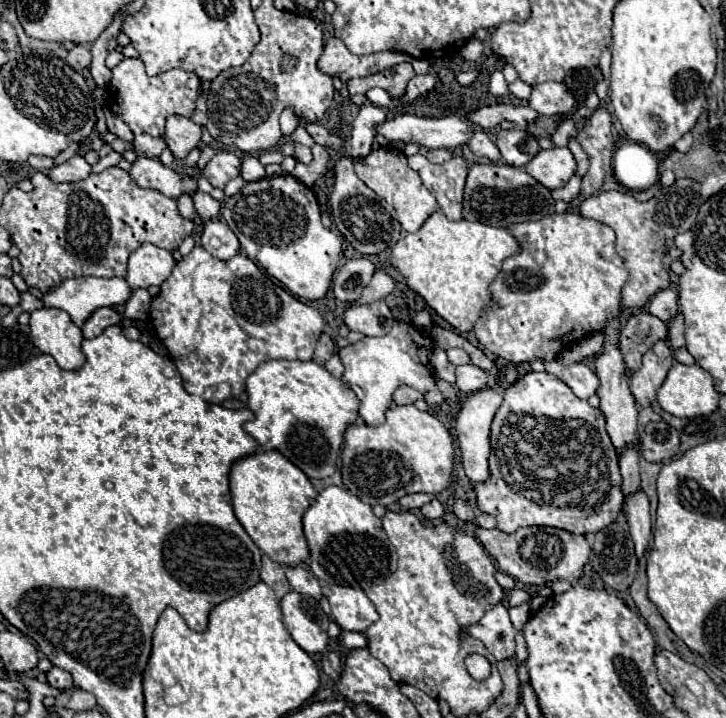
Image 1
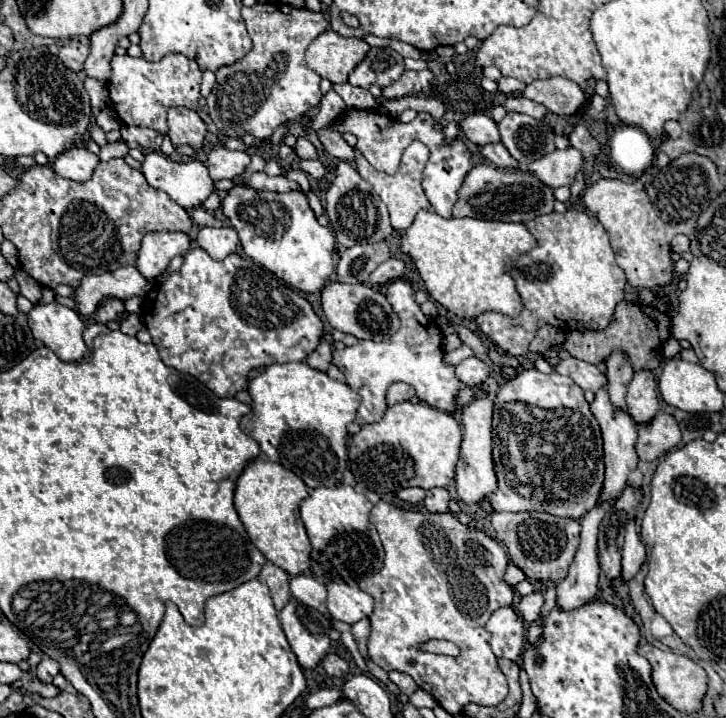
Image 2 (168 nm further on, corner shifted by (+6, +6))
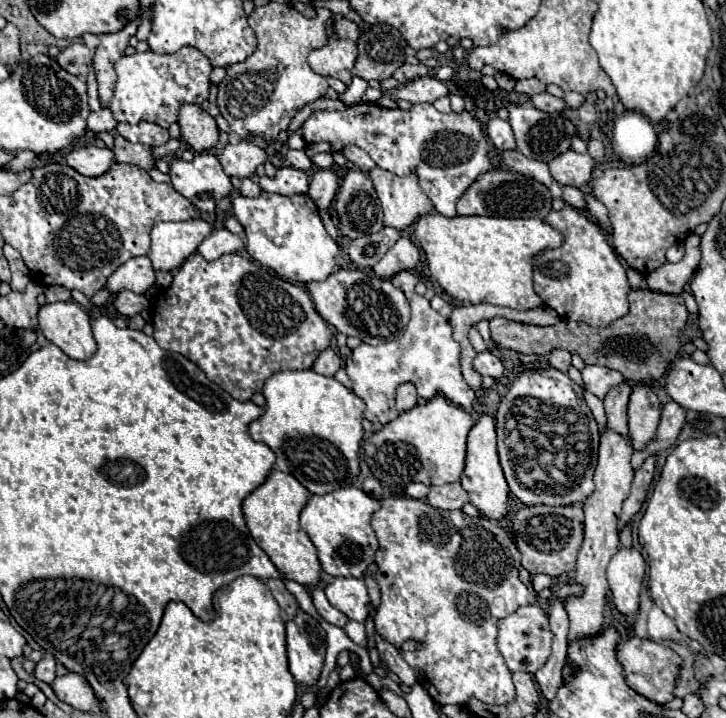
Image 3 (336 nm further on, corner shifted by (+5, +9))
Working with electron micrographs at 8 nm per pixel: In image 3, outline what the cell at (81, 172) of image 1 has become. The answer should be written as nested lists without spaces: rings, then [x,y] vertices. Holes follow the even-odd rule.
[[[84,146],[66,154],[66,164],[72,166],[82,176],[102,176],[112,162],[114,162],[114,154],[108,148]]]

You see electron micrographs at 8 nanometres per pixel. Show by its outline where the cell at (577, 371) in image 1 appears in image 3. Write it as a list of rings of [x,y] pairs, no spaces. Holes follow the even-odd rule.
[[[586,364],[582,370],[582,380],[584,380],[584,388],[588,392],[596,394],[598,398],[604,398],[612,386],[624,382],[624,376],[616,370],[606,368],[606,366]]]

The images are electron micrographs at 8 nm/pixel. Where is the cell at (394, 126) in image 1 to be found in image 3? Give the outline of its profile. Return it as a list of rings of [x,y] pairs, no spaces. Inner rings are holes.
[[[498,116],[496,118],[490,118],[486,122],[486,136],[490,138],[490,142],[498,148],[498,150],[504,150],[504,148],[516,148],[516,142],[514,142],[514,136],[512,136],[512,128],[506,120],[500,120]]]

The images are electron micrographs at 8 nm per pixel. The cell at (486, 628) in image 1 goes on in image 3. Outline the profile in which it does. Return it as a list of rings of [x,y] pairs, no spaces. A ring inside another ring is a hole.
[[[522,606],[510,616],[498,620],[498,638],[496,638],[498,650],[506,660],[506,666],[512,672],[528,672],[534,674],[538,668],[544,666],[544,662],[550,656],[550,644],[552,644],[552,632],[548,626],[548,616],[538,606]]]

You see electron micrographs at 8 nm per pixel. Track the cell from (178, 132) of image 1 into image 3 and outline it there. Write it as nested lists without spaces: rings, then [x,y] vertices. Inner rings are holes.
[[[182,104],[178,112],[180,140],[196,152],[210,150],[218,142],[216,120],[196,104]]]

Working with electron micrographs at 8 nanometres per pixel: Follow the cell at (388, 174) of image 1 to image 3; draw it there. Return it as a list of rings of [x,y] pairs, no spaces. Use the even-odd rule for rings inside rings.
[[[376,166],[368,174],[374,182],[384,210],[384,226],[406,230],[414,224],[418,216],[424,216],[434,210],[432,200],[418,186],[416,172],[410,172],[408,176],[400,178]]]

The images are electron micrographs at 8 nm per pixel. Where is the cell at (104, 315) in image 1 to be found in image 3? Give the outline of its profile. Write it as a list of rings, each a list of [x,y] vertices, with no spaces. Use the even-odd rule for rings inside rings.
[[[122,290],[122,292],[118,292],[116,298],[114,298],[114,308],[116,308],[116,312],[120,312],[122,316],[128,316],[128,318],[132,318],[132,316],[138,314],[138,312],[142,312],[146,306],[148,306],[146,296],[134,294],[134,292],[130,292],[130,290]]]

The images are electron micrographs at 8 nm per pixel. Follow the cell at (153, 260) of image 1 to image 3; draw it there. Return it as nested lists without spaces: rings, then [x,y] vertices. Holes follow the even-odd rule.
[[[204,220],[158,222],[150,232],[152,244],[148,258],[152,262],[152,268],[176,272],[180,264],[196,252],[210,230],[212,226]]]

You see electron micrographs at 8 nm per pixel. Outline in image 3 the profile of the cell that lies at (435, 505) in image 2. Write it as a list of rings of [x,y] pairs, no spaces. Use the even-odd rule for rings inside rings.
[[[454,482],[454,484],[442,484],[442,486],[432,486],[430,494],[428,494],[428,504],[434,508],[442,508],[442,510],[456,510],[462,508],[468,502],[468,494],[464,492],[464,488]]]

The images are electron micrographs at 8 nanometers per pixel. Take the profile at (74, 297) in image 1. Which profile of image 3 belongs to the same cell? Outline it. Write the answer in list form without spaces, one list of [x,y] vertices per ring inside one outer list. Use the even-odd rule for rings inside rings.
[[[146,256],[132,258],[118,266],[114,274],[106,280],[106,290],[118,294],[120,290],[132,290],[136,294],[146,294],[148,288],[154,284],[154,270]]]

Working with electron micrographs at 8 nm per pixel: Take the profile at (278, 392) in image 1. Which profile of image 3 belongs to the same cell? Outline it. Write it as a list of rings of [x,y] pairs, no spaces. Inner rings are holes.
[[[280,370],[272,374],[264,384],[264,414],[250,424],[250,436],[256,442],[264,442],[276,454],[276,468],[292,474],[312,494],[328,494],[336,488],[354,484],[358,476],[358,454],[364,436],[362,412],[364,402],[336,378],[320,376],[312,370]]]

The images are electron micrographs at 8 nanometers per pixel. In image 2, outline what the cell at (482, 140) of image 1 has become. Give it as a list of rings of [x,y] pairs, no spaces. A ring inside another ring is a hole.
[[[503,143],[483,145],[483,147],[481,147],[481,153],[483,153],[495,167],[501,167],[501,169],[519,169],[519,161],[509,155],[509,151],[505,149]]]

